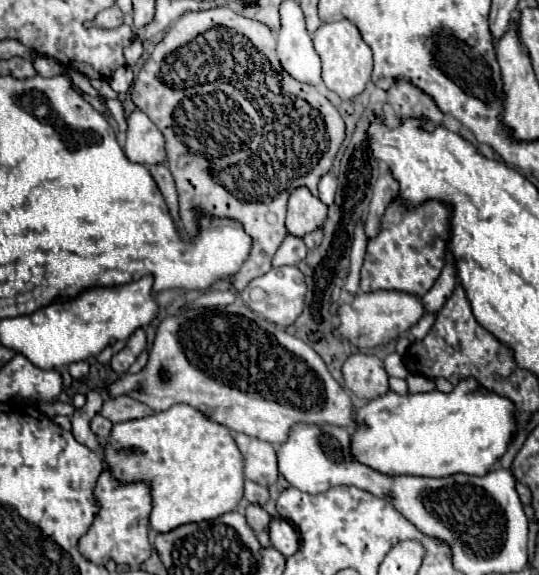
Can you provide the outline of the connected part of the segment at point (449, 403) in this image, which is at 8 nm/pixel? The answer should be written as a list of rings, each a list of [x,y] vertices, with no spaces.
[[[467,377],[467,379],[461,379],[451,393],[441,393],[441,391],[429,391],[429,393],[417,393],[417,395],[397,395],[393,391],[389,391],[387,395],[379,397],[379,399],[373,399],[369,401],[367,405],[359,407],[355,411],[355,421],[357,421],[357,427],[355,427],[355,433],[353,433],[353,439],[351,439],[351,453],[355,455],[355,459],[359,459],[361,463],[367,463],[371,469],[377,469],[377,471],[383,471],[387,475],[421,475],[421,477],[443,477],[443,475],[455,475],[455,473],[467,473],[467,475],[487,475],[489,469],[505,455],[509,443],[513,441],[515,433],[517,433],[517,421],[515,421],[515,405],[503,397],[503,395],[497,395],[485,387],[481,387],[477,383],[477,379],[473,377]]]

